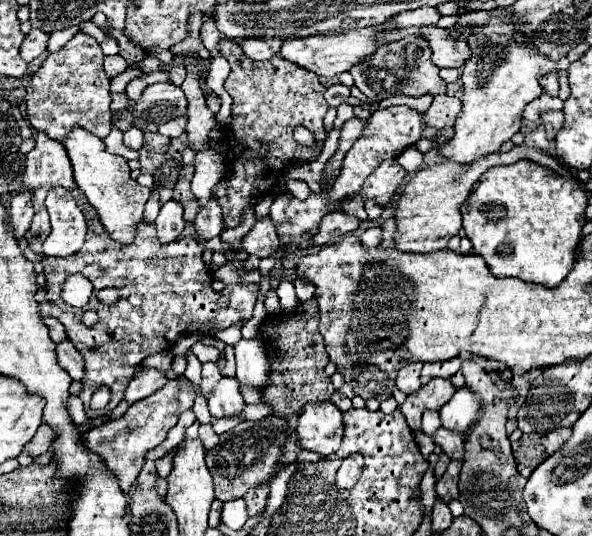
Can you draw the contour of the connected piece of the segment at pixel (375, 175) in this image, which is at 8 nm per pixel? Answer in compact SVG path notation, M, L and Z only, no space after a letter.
M389 159L389 161L383 161L377 171L374 171L367 177L367 181L363 183L359 195L363 195L363 201L377 201L377 205L381 207L387 207L397 189L405 183L405 169L397 163L397 159Z

